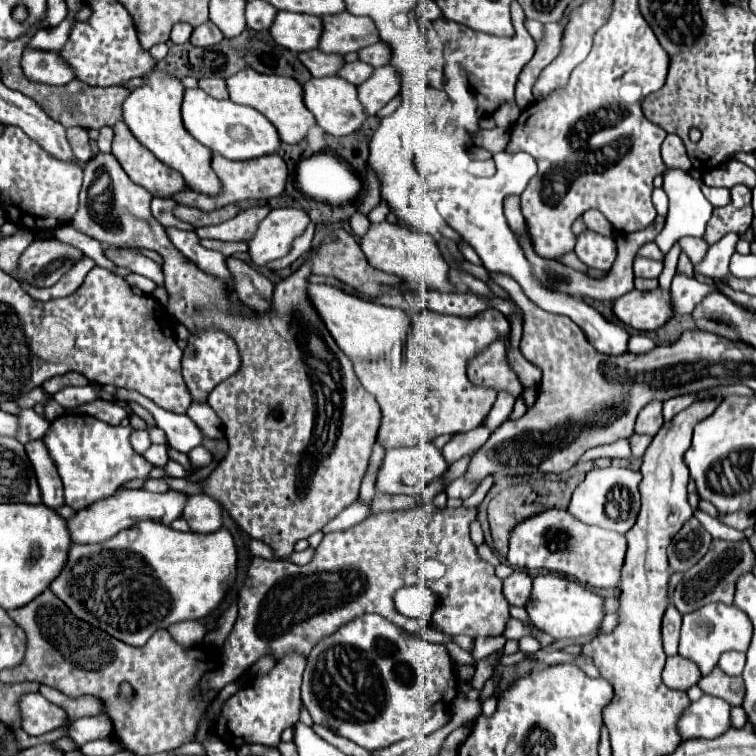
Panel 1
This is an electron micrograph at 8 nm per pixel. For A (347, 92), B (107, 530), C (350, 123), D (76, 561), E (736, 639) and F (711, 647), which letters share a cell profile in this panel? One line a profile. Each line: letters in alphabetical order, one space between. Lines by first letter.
A C
B
D
E F

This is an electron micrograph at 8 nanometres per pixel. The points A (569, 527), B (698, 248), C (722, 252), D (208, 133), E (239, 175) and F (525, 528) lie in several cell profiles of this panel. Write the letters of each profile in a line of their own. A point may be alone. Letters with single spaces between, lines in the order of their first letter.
A F
B
C
D
E

